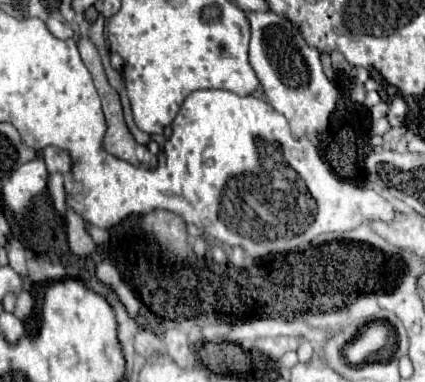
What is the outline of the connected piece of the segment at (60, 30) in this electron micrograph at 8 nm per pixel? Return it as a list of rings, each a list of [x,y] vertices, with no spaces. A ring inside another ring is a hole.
[[[49,18],[49,20],[47,20],[47,26],[49,26],[51,34],[57,36],[57,38],[61,38],[61,40],[75,36],[75,32],[73,32],[65,22],[59,22],[59,20],[55,20],[55,18]]]

